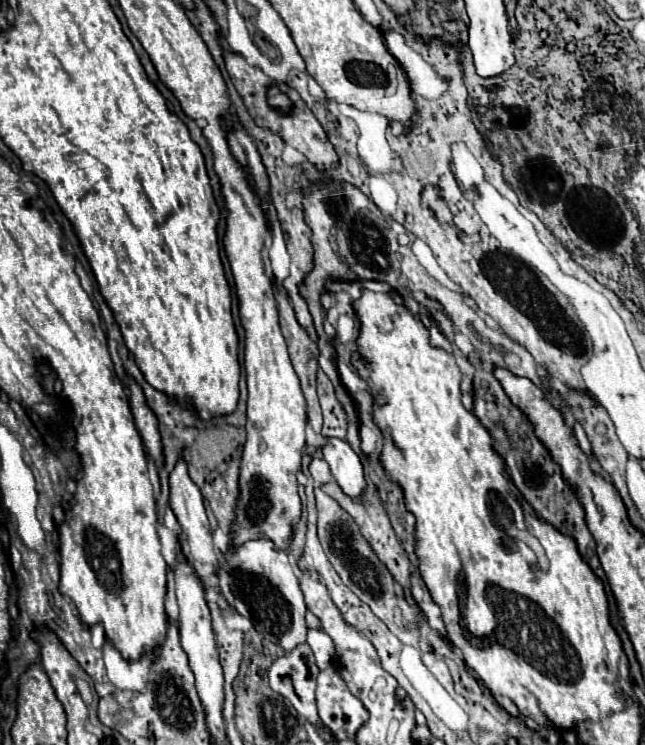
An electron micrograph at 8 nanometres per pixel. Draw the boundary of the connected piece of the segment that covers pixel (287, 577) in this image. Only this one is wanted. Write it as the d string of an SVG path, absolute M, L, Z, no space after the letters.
M230 539L228 551L218 553L218 561L218 579L224 599L240 615L248 617L266 641L280 645L284 651L306 643L304 595L286 551L274 547L270 539L250 539L250 543L242 545Z

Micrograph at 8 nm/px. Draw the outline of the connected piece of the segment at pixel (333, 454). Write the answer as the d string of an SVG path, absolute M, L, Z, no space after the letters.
M326 437L326 445L320 449L324 461L330 465L332 477L340 483L342 491L350 497L356 497L364 491L366 481L362 473L362 463L352 447L344 439Z

